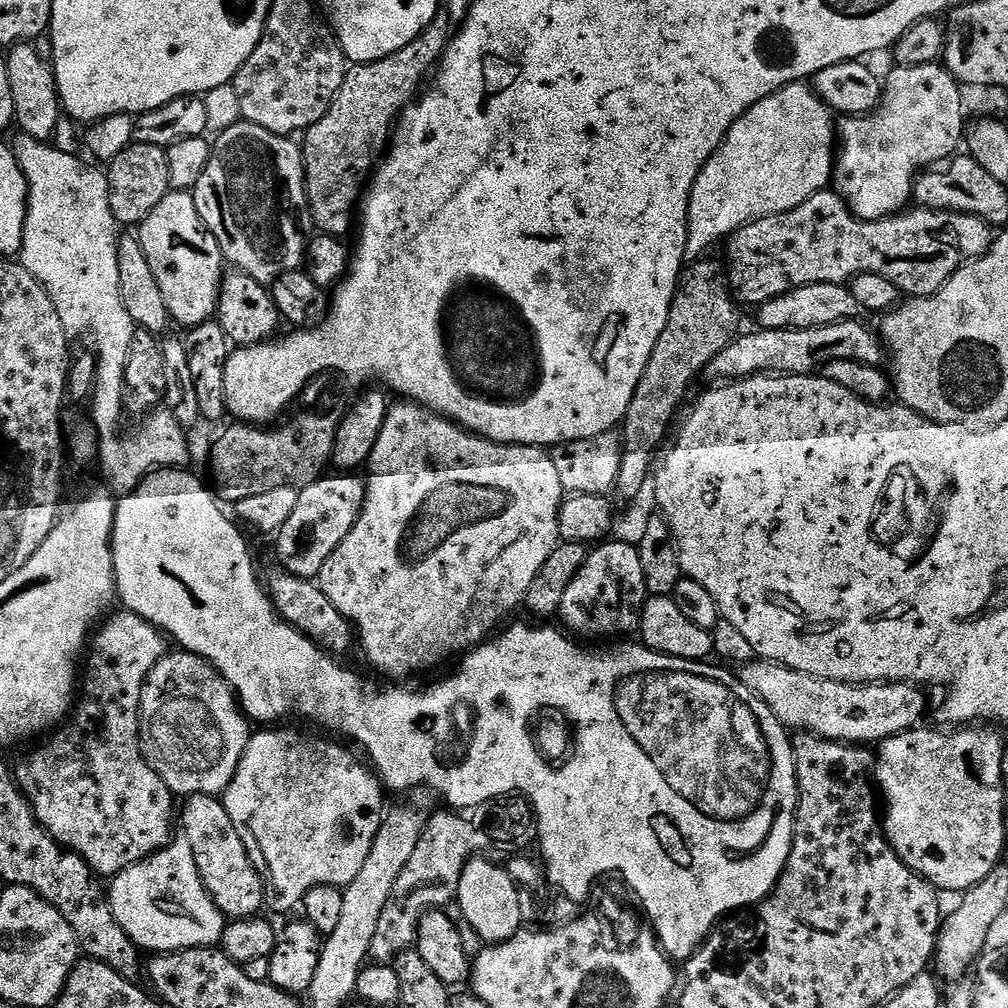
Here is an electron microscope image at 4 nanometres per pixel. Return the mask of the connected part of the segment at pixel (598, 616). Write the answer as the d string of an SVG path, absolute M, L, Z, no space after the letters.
M612 538L607 542L597 543L589 551L586 562L580 567L578 574L574 574L574 582L570 582L570 586L566 589L566 598L562 598L558 616L559 619L564 619L563 627L577 637L589 636L592 639L589 641L592 642L603 641L600 640L603 636L624 638L627 637L624 636L627 632L639 633L644 602L649 595L646 578L642 574L642 558L639 547L624 544L622 541Z

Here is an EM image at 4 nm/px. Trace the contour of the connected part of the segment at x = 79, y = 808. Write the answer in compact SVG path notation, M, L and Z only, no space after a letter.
M120 610L117 616L111 616L109 615L99 625L99 628L101 627L100 633L98 633L98 628L94 639L91 641L90 652L92 648L92 657L88 660L88 669L85 672L83 669L82 672L82 688L84 684L84 693L81 696L79 693L78 703L74 708L74 715L63 726L57 727L51 733L53 736L41 748L34 749L29 756L22 757L17 764L14 764L16 784L19 786L20 791L23 792L24 797L28 799L29 804L31 804L32 813L36 815L38 823L57 840L61 848L70 852L77 852L89 864L93 872L99 874L101 877L105 876L104 878L114 877L132 864L142 862L148 856L156 855L156 851L159 848L163 848L165 844L173 839L172 824L174 828L174 808L172 812L174 794L166 786L166 782L162 782L162 778L158 778L158 774L146 763L144 756L140 753L140 699L142 698L142 690L144 689L148 672L154 670L154 666L166 655L166 647L164 648L166 636L160 629L155 628L150 622L146 622L141 616L133 612Z

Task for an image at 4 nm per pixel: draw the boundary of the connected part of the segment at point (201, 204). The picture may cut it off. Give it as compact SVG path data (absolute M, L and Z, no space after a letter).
M241 119L240 123L230 126L230 130L215 137L210 162L191 193L202 222L212 231L225 261L235 271L250 274L250 278L268 286L282 274L295 272L305 263L310 243L310 235L304 229L308 188L304 184L304 153L295 139L262 130L262 126Z

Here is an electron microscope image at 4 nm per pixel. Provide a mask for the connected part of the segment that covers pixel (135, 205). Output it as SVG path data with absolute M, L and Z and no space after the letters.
M134 142L107 165L106 173L111 192L110 210L120 226L143 224L150 210L154 210L172 188L168 153L158 146Z

